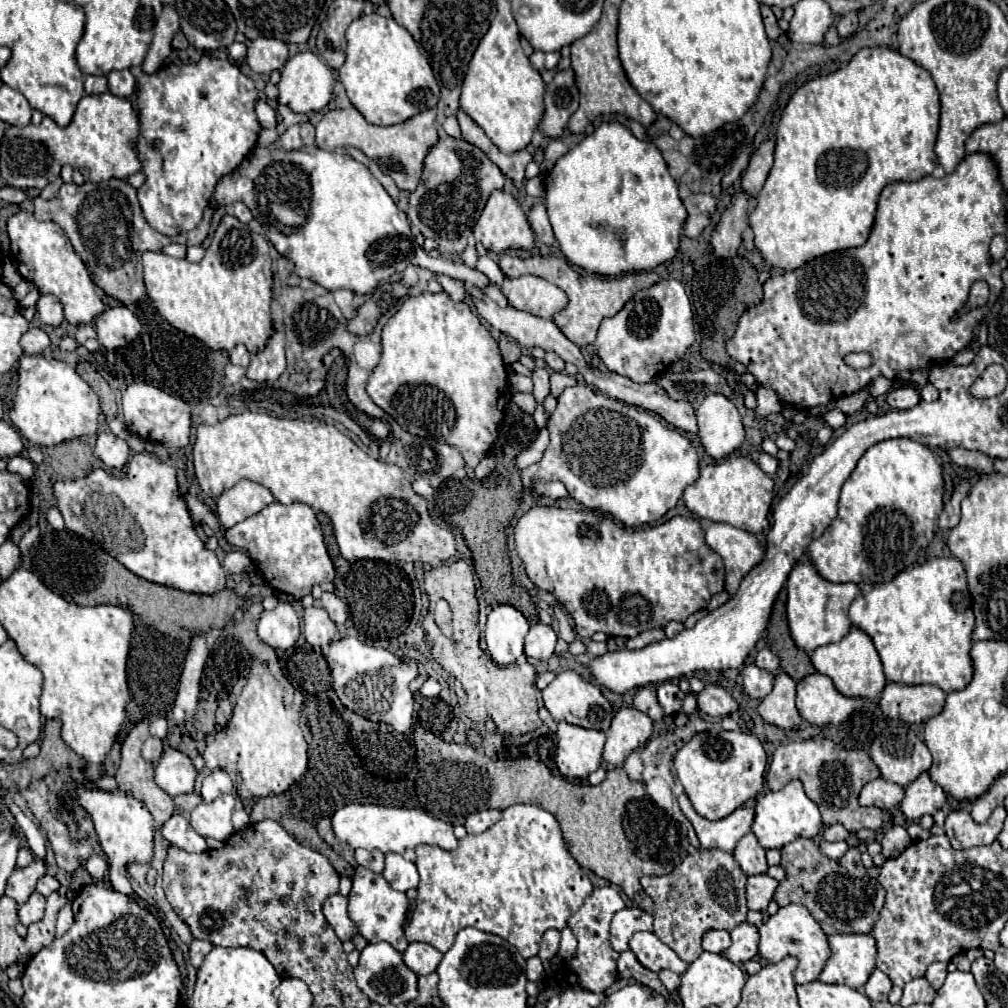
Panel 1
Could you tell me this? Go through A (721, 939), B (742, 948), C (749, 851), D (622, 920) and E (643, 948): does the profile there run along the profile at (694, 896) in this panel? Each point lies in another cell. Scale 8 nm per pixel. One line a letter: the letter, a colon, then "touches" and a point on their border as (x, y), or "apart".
A: touches (708, 931)
B: touches (737, 924)
C: touches (739, 866)
D: touches (652, 922)
E: touches (670, 948)

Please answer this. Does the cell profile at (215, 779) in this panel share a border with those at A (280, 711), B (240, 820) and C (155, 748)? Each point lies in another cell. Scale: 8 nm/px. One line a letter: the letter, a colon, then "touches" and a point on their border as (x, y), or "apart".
A: touches (220, 768)
B: apart
C: apart

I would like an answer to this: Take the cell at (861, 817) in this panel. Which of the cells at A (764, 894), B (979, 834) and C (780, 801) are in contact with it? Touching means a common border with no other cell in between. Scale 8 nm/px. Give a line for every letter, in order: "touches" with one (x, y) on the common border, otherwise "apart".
A: apart
B: apart
C: touches (804, 792)

